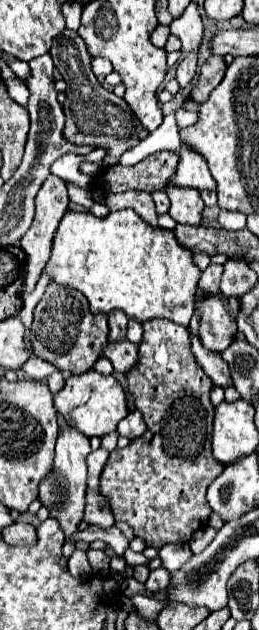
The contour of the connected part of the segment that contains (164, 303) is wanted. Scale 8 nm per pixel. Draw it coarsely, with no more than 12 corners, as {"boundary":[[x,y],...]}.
{"boundary":[[132,209],[66,213],[44,271],[188,327],[200,269]]}

